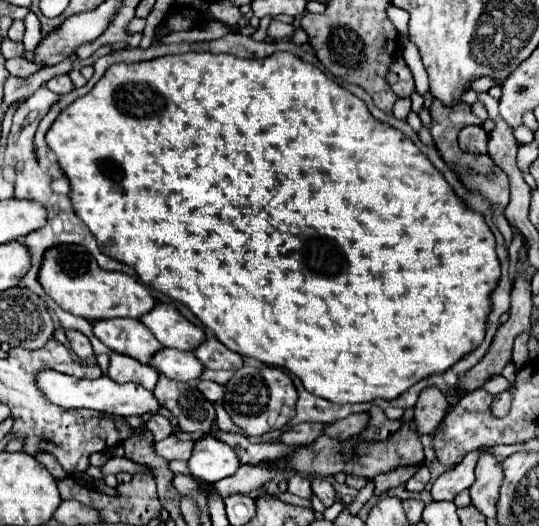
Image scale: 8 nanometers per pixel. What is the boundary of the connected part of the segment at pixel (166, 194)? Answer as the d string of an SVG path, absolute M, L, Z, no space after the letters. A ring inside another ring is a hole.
M187 52L187 54L161 56L161 58L147 60L147 62L137 62L137 64L119 62L115 66L111 66L103 74L103 78L95 84L95 88L91 92L87 92L85 96L77 98L73 104L69 104L65 110L61 110L61 114L57 116L57 120L53 122L49 132L45 134L45 142L47 142L49 150L57 156L57 162L59 162L61 170L65 172L65 176L71 182L69 198L73 202L75 214L93 232L93 236L97 238L99 250L103 254L131 266L137 272L137 276L141 278L141 282L147 284L149 288L157 288L157 292L163 292L169 298L185 304L201 320L201 324L207 330L211 330L215 334L215 338L219 342L223 342L227 348L231 348L233 352L237 352L241 356L251 356L251 358L255 358L255 360L259 360L259 362L263 362L267 366L283 366L283 368L291 370L303 382L303 386L311 394L315 394L319 398L331 400L335 404L369 402L369 400L375 400L375 398L387 398L387 400L397 398L401 392L405 392L409 386L413 386L421 378L425 378L429 374L435 374L435 372L445 372L447 368L451 368L467 352L475 350L485 338L485 320L487 320L487 314L491 310L489 294L497 286L497 280L501 276L501 268L499 268L499 260L497 260L497 254L495 254L495 238L493 238L491 230L487 228L483 216L471 212L455 196L451 186L441 176L441 172L429 162L429 158L407 136L403 136L399 130L391 128L389 124L383 124L383 122L375 120L361 98L353 96L351 92L347 92L345 88L335 84L331 78L327 78L317 66L299 60L291 52L275 52L271 58L265 58L265 60L241 60L241 58L235 58L231 54Z

